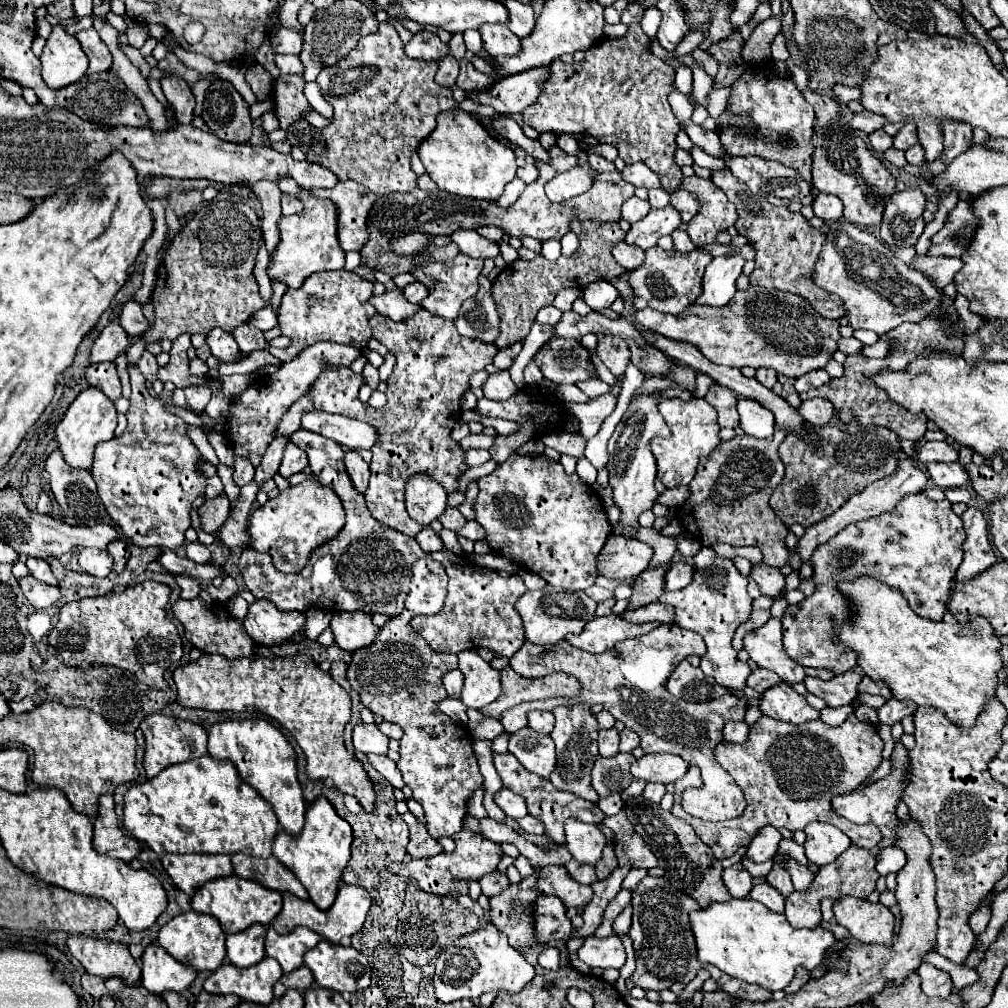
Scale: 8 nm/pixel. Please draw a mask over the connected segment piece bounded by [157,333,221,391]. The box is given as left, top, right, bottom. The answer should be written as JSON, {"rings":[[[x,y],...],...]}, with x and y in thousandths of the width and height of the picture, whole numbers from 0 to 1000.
{"rings":[[[182,330],[178,332],[174,338],[172,338],[172,344],[168,348],[168,362],[166,364],[160,364],[158,366],[158,376],[164,380],[164,378],[170,378],[174,380],[174,384],[188,384],[188,382],[195,382],[195,380],[201,380],[201,382],[207,382],[209,388],[219,388],[219,380],[209,380],[209,376],[205,374],[189,374],[188,370],[188,356],[186,356],[186,346],[188,346],[188,330]]]}

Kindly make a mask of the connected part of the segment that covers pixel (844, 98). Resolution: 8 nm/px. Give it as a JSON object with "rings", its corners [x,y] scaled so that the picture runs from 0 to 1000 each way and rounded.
{"rings":[[[826,84],[824,86],[824,94],[832,100],[832,102],[842,102],[842,100],[846,100],[846,98],[852,98],[852,94],[854,94],[854,90],[850,88],[850,86],[838,86],[838,84]]]}

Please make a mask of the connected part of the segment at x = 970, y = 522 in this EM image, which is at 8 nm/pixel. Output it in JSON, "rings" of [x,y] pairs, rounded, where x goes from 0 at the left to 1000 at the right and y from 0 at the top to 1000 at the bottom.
{"rings":[[[961,503],[955,511],[955,521],[959,529],[957,537],[957,553],[955,559],[949,564],[949,576],[959,576],[977,566],[979,563],[989,559],[989,553],[981,541],[981,529],[979,529],[979,515],[977,509],[969,503]]]}

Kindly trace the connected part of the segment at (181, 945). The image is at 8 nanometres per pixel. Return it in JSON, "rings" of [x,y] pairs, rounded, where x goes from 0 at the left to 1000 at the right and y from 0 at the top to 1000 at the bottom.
{"rings":[[[184,904],[184,906],[172,910],[168,916],[162,918],[156,934],[170,949],[174,949],[178,955],[182,955],[186,959],[191,959],[195,965],[213,963],[223,955],[221,953],[223,951],[223,926],[219,924],[215,912],[201,908],[201,906]]]}

